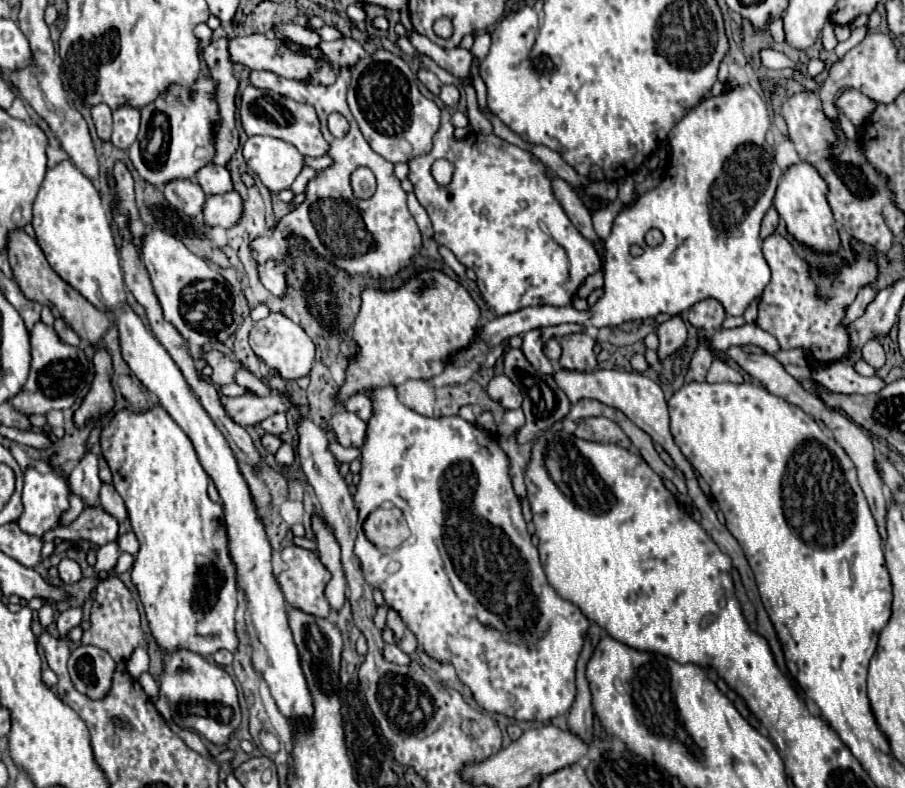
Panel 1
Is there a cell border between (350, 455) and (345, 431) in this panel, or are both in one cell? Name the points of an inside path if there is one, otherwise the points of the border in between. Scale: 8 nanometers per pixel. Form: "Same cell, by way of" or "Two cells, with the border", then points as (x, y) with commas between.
Two cells, with the border (330, 423), (333, 427), (334, 433), (336, 434), (337, 440), (340, 442), (340, 445), (342, 445), (342, 447), (356, 448), (360, 450)

